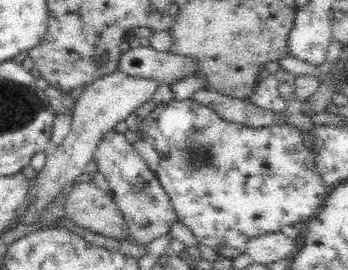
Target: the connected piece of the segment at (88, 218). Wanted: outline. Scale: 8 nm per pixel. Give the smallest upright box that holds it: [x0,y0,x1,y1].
[65,182,128,240]

